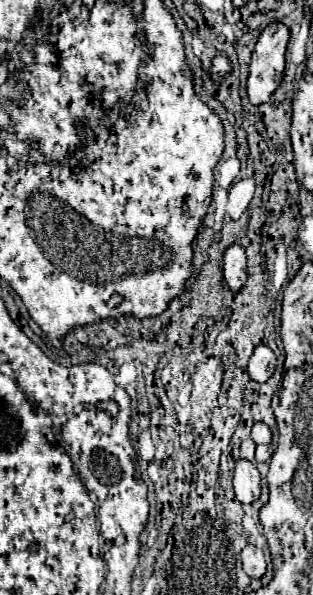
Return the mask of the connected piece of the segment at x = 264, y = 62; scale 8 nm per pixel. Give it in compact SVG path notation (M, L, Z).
M280 21L270 23L260 33L250 61L248 99L252 105L266 103L282 83L284 53L288 39L290 39L290 29Z

